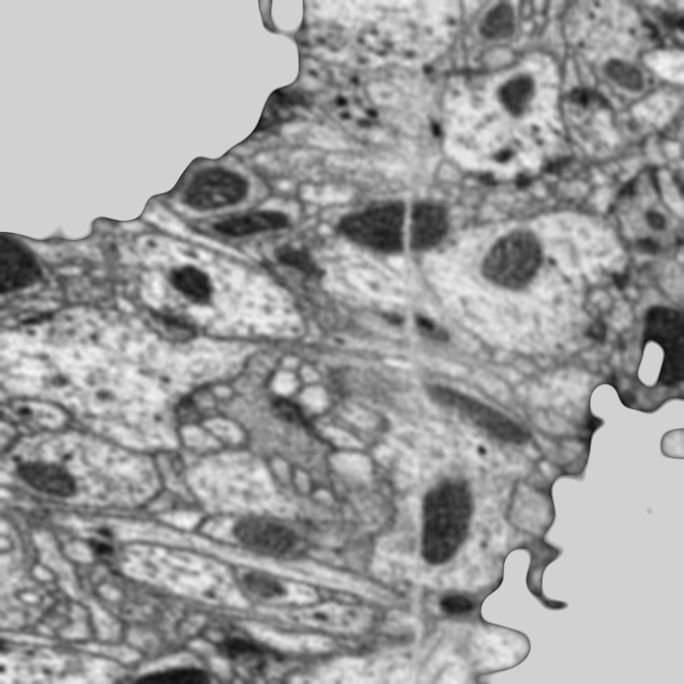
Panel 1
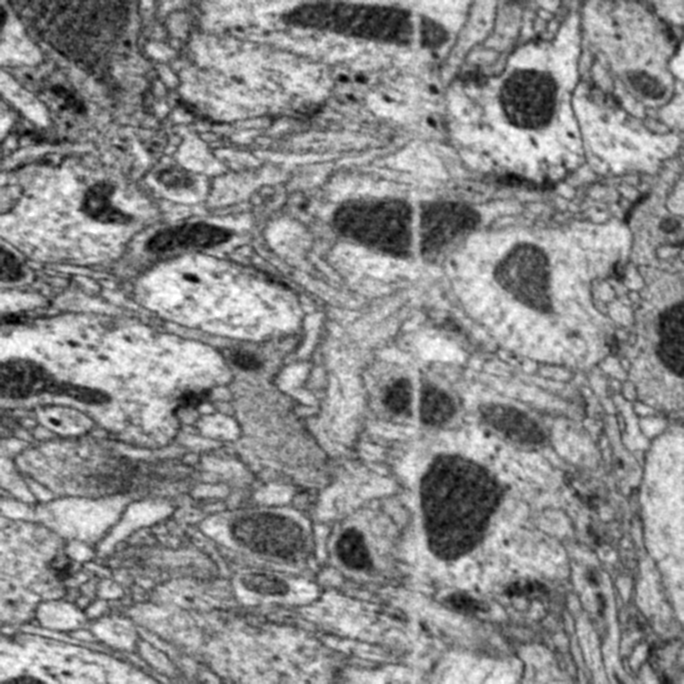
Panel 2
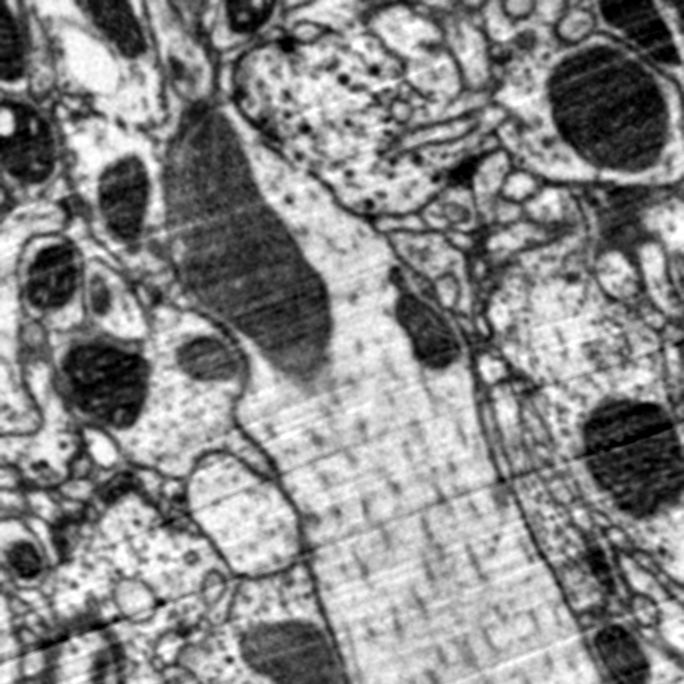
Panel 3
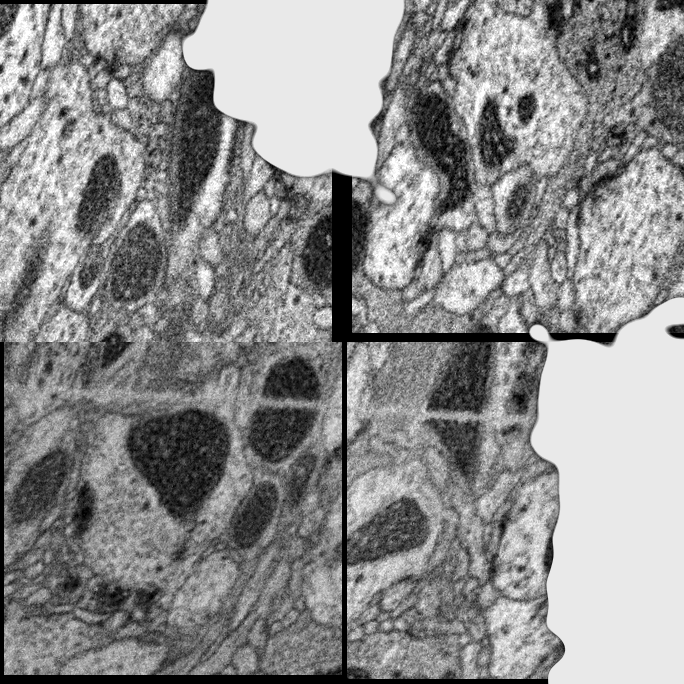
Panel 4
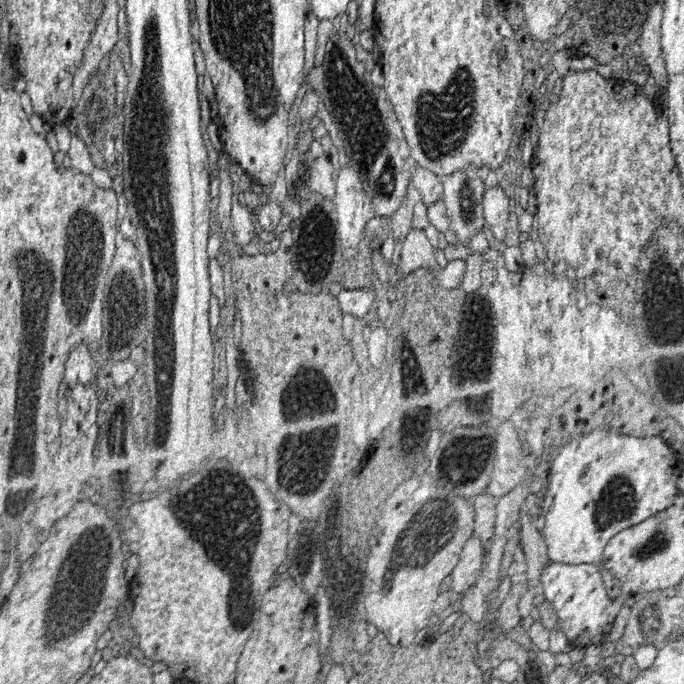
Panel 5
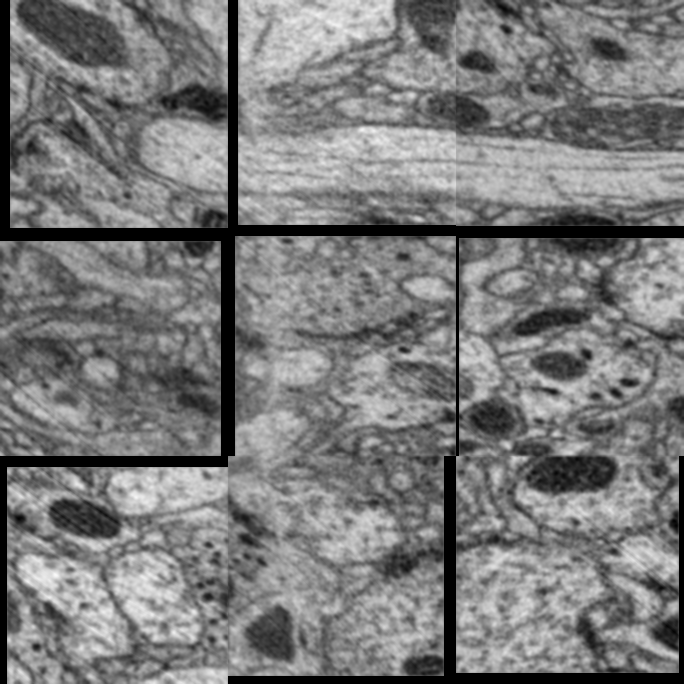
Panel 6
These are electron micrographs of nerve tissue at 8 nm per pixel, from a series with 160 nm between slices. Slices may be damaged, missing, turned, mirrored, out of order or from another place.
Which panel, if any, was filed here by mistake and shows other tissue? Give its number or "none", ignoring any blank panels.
3

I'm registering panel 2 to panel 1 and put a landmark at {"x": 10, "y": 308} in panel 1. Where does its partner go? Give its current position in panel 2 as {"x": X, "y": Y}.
{"x": 3, "y": 308}

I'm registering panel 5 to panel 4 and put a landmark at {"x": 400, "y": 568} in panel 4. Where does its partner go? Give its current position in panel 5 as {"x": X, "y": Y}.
{"x": 453, "y": 553}

